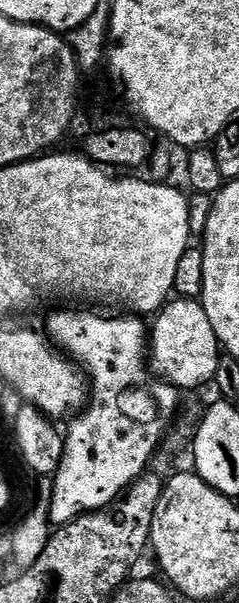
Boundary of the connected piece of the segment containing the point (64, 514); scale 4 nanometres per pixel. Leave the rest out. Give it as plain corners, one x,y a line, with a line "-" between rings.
64,310
68,312
56,312
48,320
48,332
46,336
49,341
57,349
63,350
71,359
75,360
80,365
89,385
90,391
88,399
82,411
71,421
73,422
69,428
66,428
66,435
64,438
64,453
60,459
60,465
56,471
53,482
52,501
49,504
49,521
53,525
59,526
62,524
69,524
72,520
77,520
79,516
84,516
88,512
98,512
102,508
107,508
108,505
113,504
114,501
120,499
128,487
135,482
143,472
149,471
152,460
152,455
156,452
156,447
160,444
160,439
165,439
166,433
170,428
170,421
177,415
178,407
176,408
176,396
178,396
177,389
173,388
171,384
165,382
153,369
150,367
150,332
146,327
144,328
143,319
137,318
132,314
104,314
104,317
95,316
95,311
80,310
84,312
72,312
76,310

